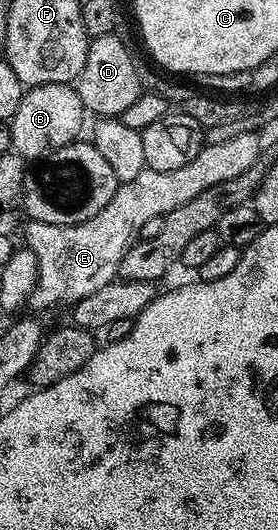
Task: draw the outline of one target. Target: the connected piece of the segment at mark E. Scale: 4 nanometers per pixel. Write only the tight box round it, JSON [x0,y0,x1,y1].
[23,132,261,310]

